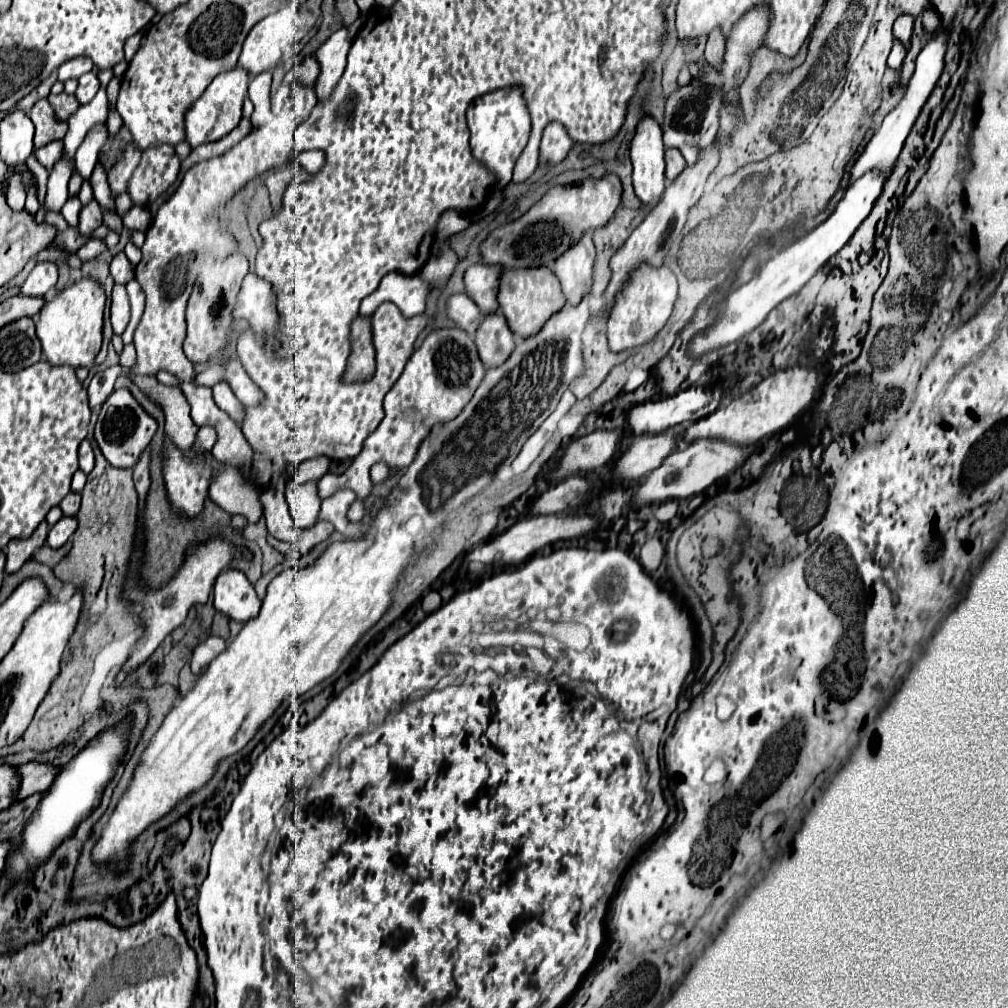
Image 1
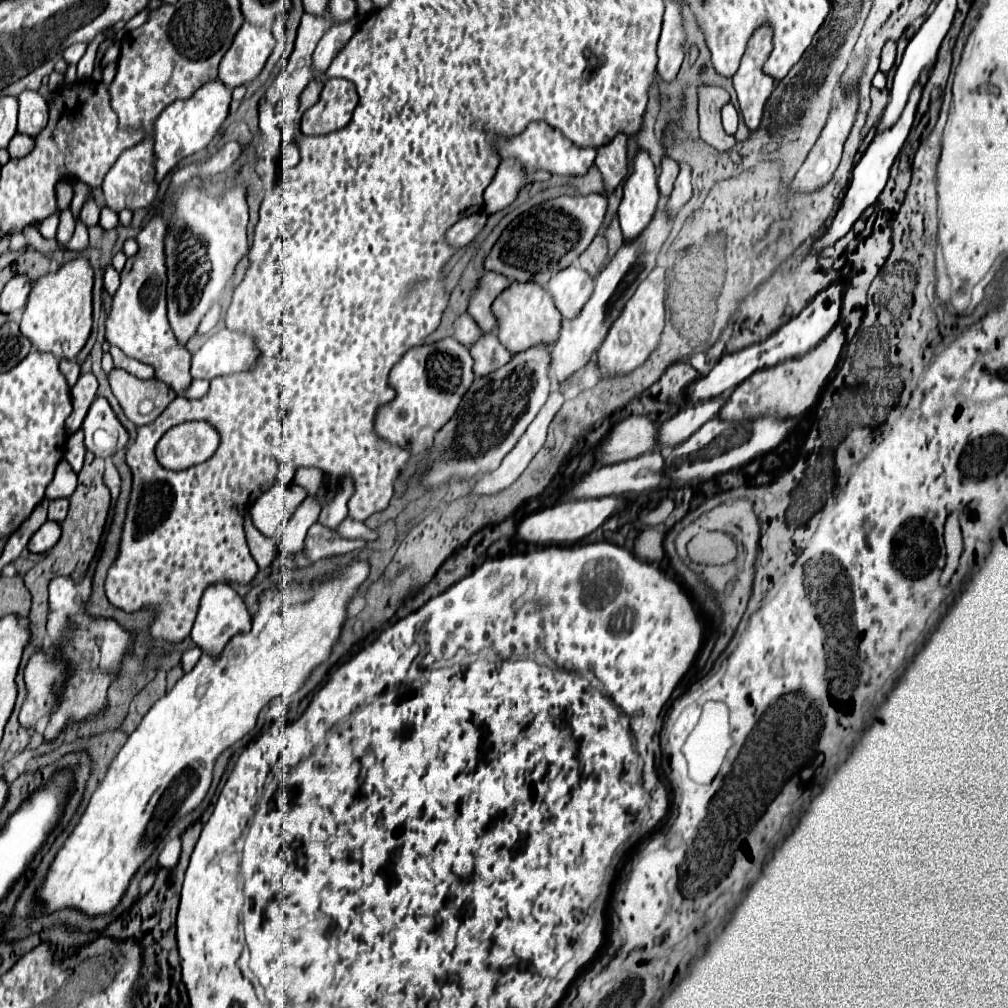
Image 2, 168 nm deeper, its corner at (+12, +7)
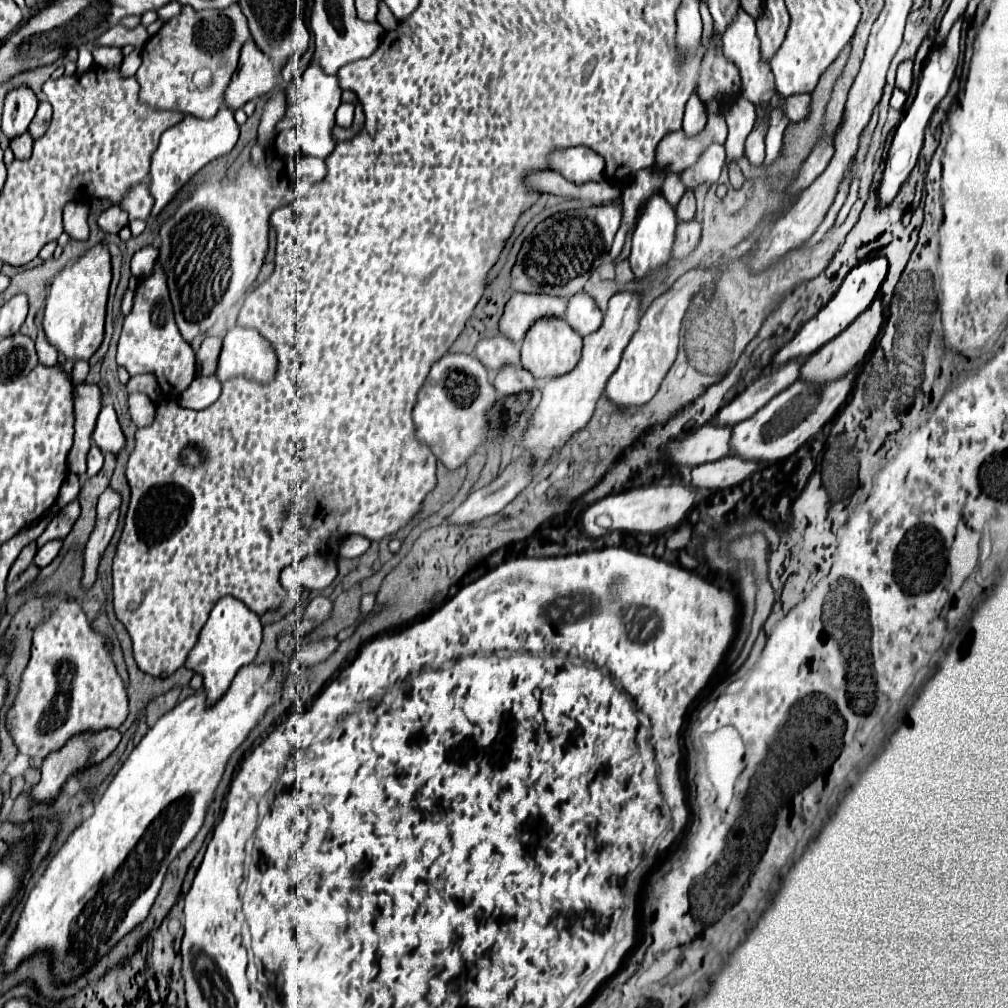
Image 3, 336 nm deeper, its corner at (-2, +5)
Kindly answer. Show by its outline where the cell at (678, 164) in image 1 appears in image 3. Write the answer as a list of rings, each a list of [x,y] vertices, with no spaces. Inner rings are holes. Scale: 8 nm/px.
[[[685,190],[683,198],[677,204],[677,218],[691,220],[693,216],[695,216],[695,196],[693,196],[693,190]]]

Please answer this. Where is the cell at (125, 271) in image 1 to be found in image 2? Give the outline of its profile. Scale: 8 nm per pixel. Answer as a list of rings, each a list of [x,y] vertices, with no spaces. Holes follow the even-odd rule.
[[[109,266],[105,270],[105,290],[109,296],[113,296],[117,292],[117,288],[119,288],[119,274],[115,272],[113,266]]]

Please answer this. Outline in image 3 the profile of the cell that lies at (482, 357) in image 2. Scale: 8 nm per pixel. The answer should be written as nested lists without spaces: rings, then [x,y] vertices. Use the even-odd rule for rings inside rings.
[[[513,364],[503,366],[497,372],[493,386],[499,394],[519,394],[523,390],[535,390],[537,388],[537,384],[533,382],[533,374],[521,366],[513,366]]]

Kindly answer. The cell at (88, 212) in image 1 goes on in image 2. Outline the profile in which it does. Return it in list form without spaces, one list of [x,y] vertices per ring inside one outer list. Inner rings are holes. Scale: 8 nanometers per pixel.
[[[89,198],[89,200],[83,204],[79,218],[81,218],[81,222],[83,222],[87,228],[91,228],[91,226],[97,226],[97,224],[99,224],[99,212],[101,212],[101,206],[99,206],[93,198]]]

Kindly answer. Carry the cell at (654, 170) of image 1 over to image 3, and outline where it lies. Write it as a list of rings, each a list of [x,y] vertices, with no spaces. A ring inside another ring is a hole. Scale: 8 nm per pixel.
[[[659,190],[653,192],[651,198],[645,202],[645,206],[637,218],[635,230],[633,230],[633,248],[631,248],[629,262],[631,262],[631,270],[633,270],[635,278],[647,276],[651,270],[661,268],[671,258],[675,226],[677,226],[675,208],[667,202],[667,198],[663,198],[663,194]]]

